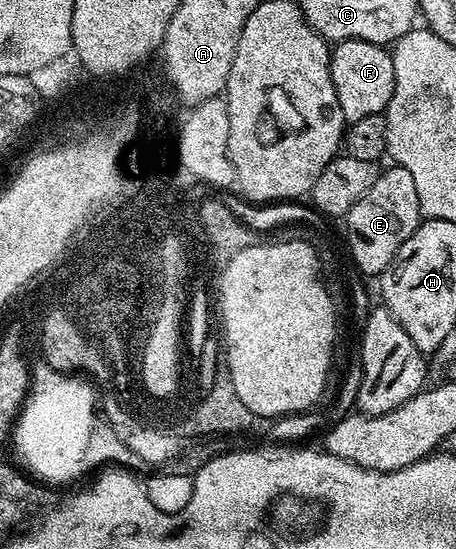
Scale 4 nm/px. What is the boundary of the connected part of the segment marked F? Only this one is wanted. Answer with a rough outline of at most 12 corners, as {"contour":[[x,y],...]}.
{"contour":[[341,41],[331,50],[345,122],[383,113],[394,59],[383,45]]}

